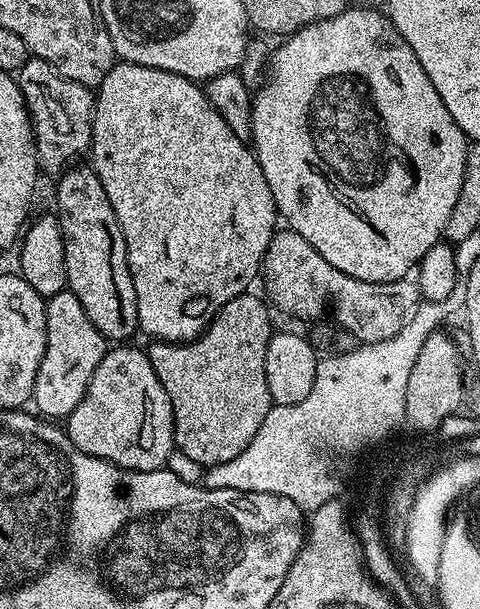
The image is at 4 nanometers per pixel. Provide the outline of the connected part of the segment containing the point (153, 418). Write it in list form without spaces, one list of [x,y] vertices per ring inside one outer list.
[[[116,345],[113,351],[112,348],[105,350],[82,401],[78,401],[76,408],[66,417],[66,430],[77,449],[90,457],[105,459],[128,471],[158,471],[167,464],[174,449],[172,402],[158,373],[154,373],[154,365],[150,365],[147,350],[139,351],[128,346],[132,345]]]

